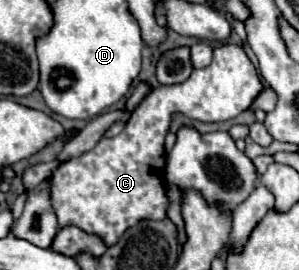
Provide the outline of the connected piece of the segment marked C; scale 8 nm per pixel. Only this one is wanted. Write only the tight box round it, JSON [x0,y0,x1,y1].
[52,42,264,246]

